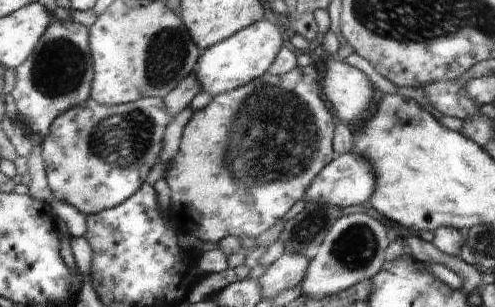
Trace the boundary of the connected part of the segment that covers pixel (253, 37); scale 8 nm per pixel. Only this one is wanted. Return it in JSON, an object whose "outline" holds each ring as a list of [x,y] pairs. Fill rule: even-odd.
{"outline":[[[264,19],[251,26],[246,26],[238,33],[231,35],[230,38],[209,47],[204,50],[195,71],[202,89],[214,97],[262,77],[263,74],[270,71],[279,51],[284,48],[282,42],[278,28]]]}

